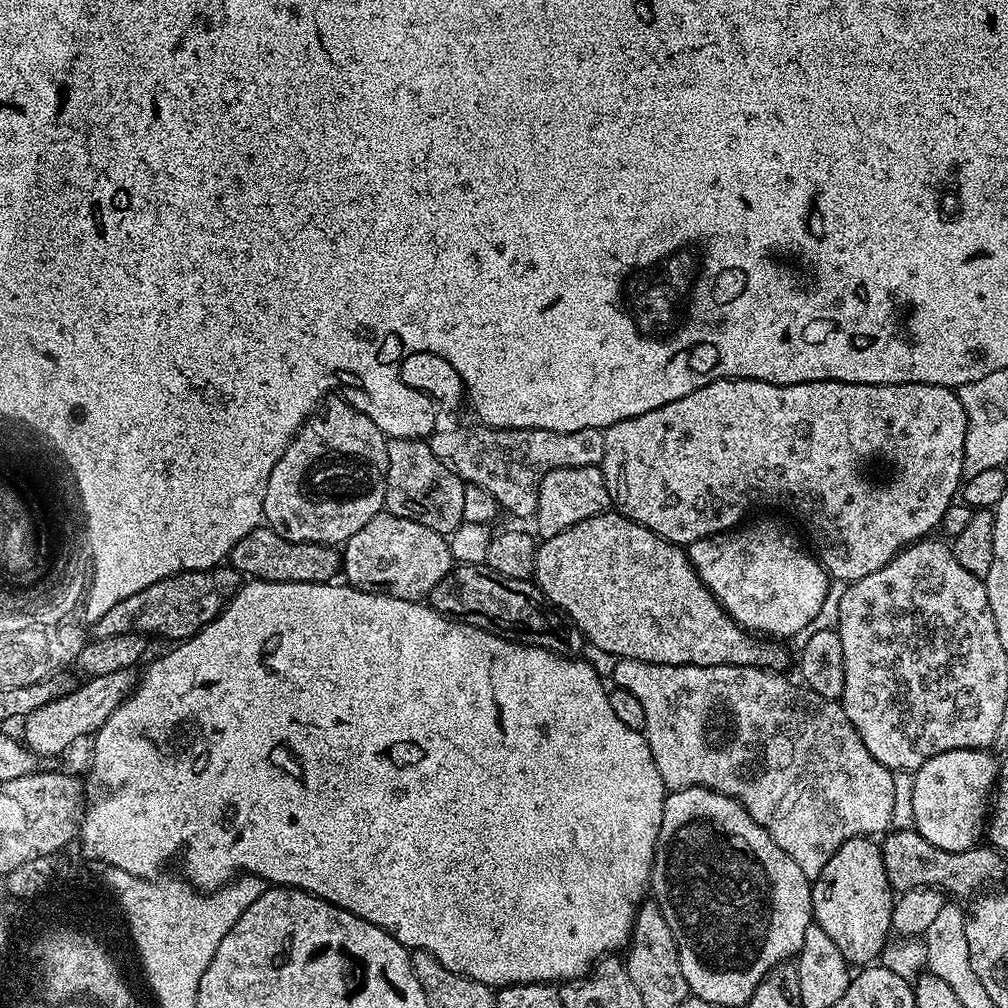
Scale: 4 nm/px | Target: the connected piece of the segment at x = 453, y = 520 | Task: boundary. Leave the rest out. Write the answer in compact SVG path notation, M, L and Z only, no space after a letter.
M427 439L388 441L388 473L386 474L386 498L384 506L398 518L410 518L451 534L466 520L464 515L464 491L466 485L460 475L452 472L436 457Z

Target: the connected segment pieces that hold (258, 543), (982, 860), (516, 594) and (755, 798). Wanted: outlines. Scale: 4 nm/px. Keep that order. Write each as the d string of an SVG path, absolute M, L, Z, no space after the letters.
M267 526L258 527L246 534L246 538L234 546L230 564L241 577L279 584L331 584L342 572L342 556L335 547L290 542Z
M915 829L894 830L887 833L880 842L881 852L883 854L883 866L886 870L887 880L890 882L893 891L901 894L906 891L918 888L935 888L943 890L956 896L968 896L974 892L983 891L984 886L1000 881L1006 874L1006 862L1001 857L999 851L987 845L979 845L974 848L968 848L965 851L946 851L934 846L921 835L918 835Z
M457 563L446 578L434 586L426 600L435 612L441 612L449 620L493 632L518 644L545 648L557 656L569 658L579 657L584 650L583 632L549 605L531 579L506 578L487 566Z
M618 659L610 680L615 687L621 688L622 690L630 690L630 694L634 694L634 698L638 698L638 702L642 702L642 710L646 714L646 726L644 727L644 732L648 737L650 750L654 754L654 762L658 766L658 774L662 774L662 782L664 783L665 789L677 792L683 788L708 788L712 792L721 792L730 798L734 798L745 808L745 810L747 810L750 814L750 818L755 824L766 829L770 834L770 838L774 838L774 842L778 842L778 846L782 846L782 850L786 850L786 854L790 854L790 858L794 858L796 865L802 869L802 874L806 874L809 878L814 878L818 874L822 874L822 866L826 866L826 862L830 862L830 858L834 858L834 854L838 850L838 846L842 846L842 842L846 842L850 838L858 838L859 836L872 838L877 835L875 832L884 834L889 831L892 823L892 815L894 814L894 774L886 766L882 766L882 762L878 762L874 758L874 754L870 754L870 750L866 750L866 746L858 734L858 730L854 730L850 718L846 718L843 703L822 698L818 694L814 694L806 686L801 686L799 683L796 683L797 685L791 684L786 677L787 675L770 672L763 668L734 666L733 664L723 664L722 666L694 666L693 664L651 664L650 662L642 662L641 660Z

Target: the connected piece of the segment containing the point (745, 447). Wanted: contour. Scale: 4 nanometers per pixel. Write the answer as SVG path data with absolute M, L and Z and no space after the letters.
M715 380L698 390L694 390L690 394L686 394L686 398L678 398L666 406L660 406L658 410L652 410L646 414L638 414L634 418L626 418L622 422L614 422L609 428L603 429L604 462L602 471L606 478L609 501L613 505L621 504L621 506L616 505L619 506L618 511L621 516L626 516L629 520L633 520L634 523L646 526L663 540L669 540L672 544L679 544L681 546L705 540L708 536L717 536L720 532L726 532L737 527L745 519L743 516L751 508L764 508L767 504L789 504L790 507L797 508L800 511L801 518L808 523L808 528L812 531L812 540L816 543L817 550L815 549L815 551L818 553L820 563L824 565L825 572L833 580L842 579L851 582L866 578L866 574L870 574L874 570L886 566L893 560L901 548L906 548L909 544L921 539L920 512L931 510L932 504L928 500L942 495L943 492L952 492L955 488L957 491L961 487L962 469L964 467L964 435L966 434L967 425L966 410L962 410L962 402L959 395L953 389L944 388L940 384L851 384L850 382L838 382L837 380L819 380L818 382L802 382L801 384L771 384L770 382L762 382L761 380Z

